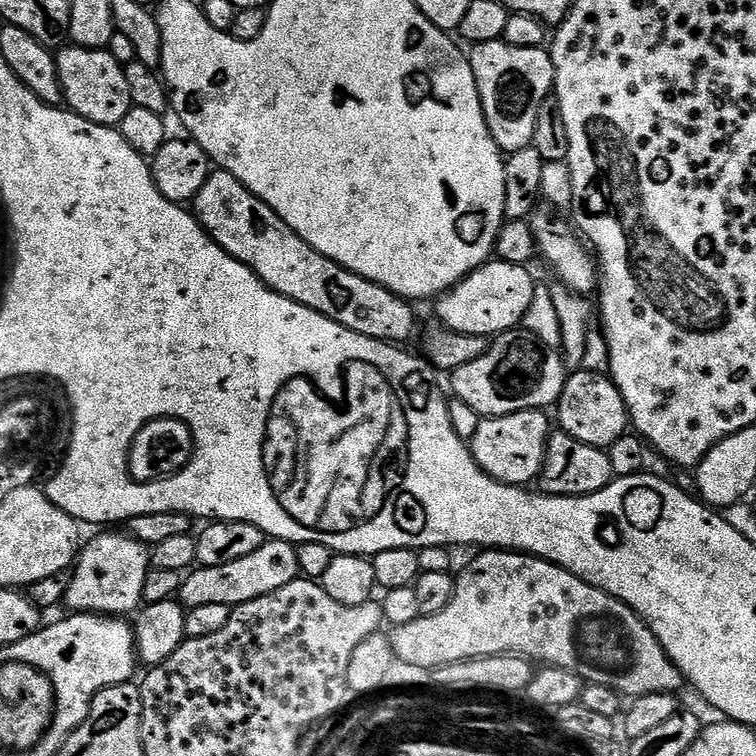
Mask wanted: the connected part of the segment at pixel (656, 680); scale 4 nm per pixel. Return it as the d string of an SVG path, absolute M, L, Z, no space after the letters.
M484 550L479 555L480 557L477 560L472 560L465 566L464 573L461 576L457 575L455 577L450 602L441 612L430 614L429 616L420 615L416 620L408 622L406 625L398 625L391 629L392 636L390 635L390 643L392 645L392 654L399 663L409 664L410 666L422 666L423 668L441 668L447 664L456 664L459 660L477 660L483 656L519 654L540 666L551 666L577 672L581 680L590 684L597 684L598 686L606 686L610 690L619 692L621 697L624 698L635 698L642 694L650 694L651 692L671 692L676 694L679 693L680 687L685 687L686 681L684 677L674 667L668 655L664 653L662 646L658 642L658 638L654 638L650 626L646 626L644 619L618 598L614 598L610 594L606 594L602 590L598 590L594 586L582 582L582 578L578 578L572 572L566 571L559 564L551 564L549 560L540 560L537 556L529 556L523 552L511 550Z

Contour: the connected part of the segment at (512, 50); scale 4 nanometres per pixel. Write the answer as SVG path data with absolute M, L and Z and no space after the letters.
M503 39L475 45L471 51L482 110L494 142L505 154L532 147L539 107L547 96L553 95L556 83L551 55L544 48L510 46Z

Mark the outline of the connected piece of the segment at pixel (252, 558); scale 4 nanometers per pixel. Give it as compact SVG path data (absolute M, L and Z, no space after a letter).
M265 539L254 554L246 554L246 558L238 558L235 562L226 562L226 566L197 567L183 577L178 599L185 609L198 606L210 606L213 602L235 606L245 604L254 598L262 598L274 590L282 590L290 582L300 576L296 545L287 540Z

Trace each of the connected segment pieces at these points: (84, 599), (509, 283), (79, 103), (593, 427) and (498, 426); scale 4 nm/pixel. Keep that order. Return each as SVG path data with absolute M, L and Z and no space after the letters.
M116 530L101 532L104 532L101 536L94 537L89 544L87 541L81 547L63 603L68 604L67 611L72 614L94 612L97 616L124 618L141 607L142 586L146 583L146 574L150 571L150 552L133 536L119 536Z
M493 259L475 268L465 280L443 292L435 301L436 316L441 325L450 332L467 336L495 338L501 332L510 332L532 308L536 300L536 284L529 269L522 264L511 264Z
M65 46L55 53L64 104L95 124L118 126L133 108L130 86L126 86L124 65L103 48Z
M588 371L573 372L565 379L558 401L559 427L578 442L589 444L591 448L607 450L618 437L629 431L628 407L612 379Z
M543 411L515 412L505 416L481 419L474 438L470 441L472 456L485 474L503 484L528 486L544 468L550 427Z

